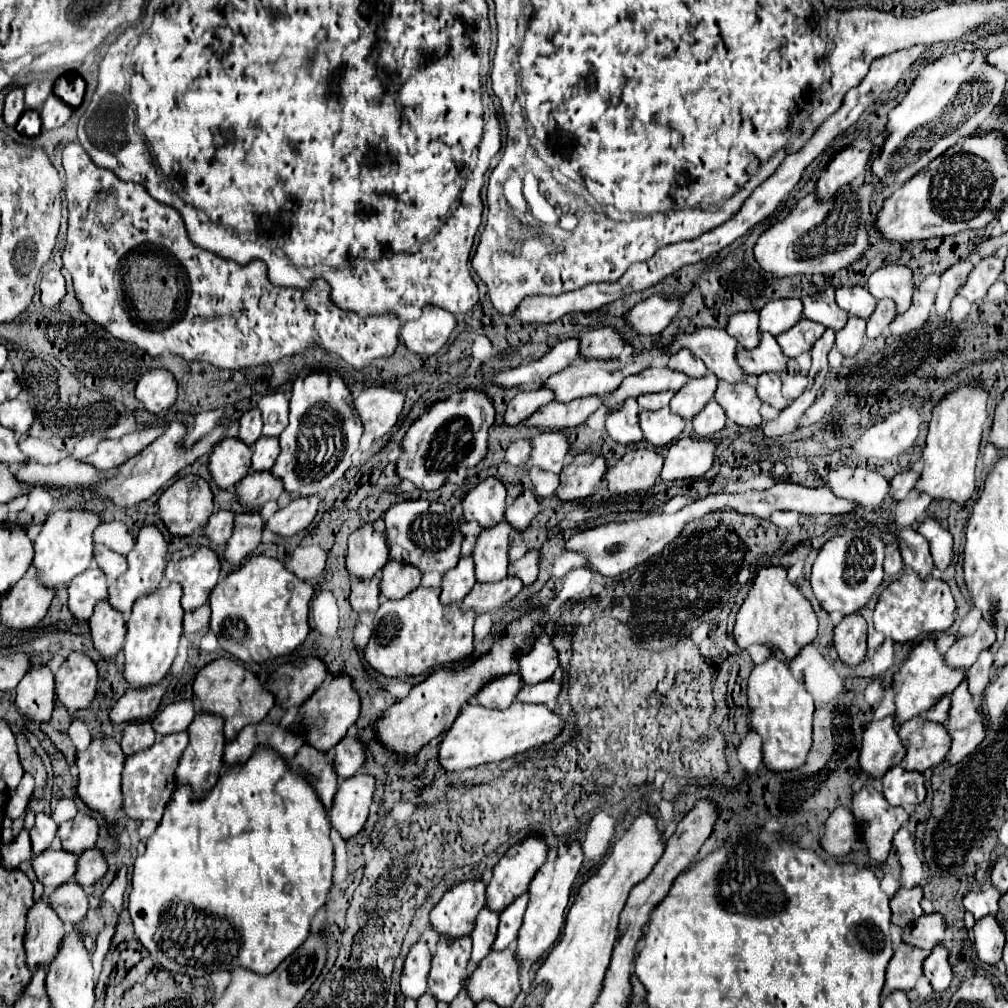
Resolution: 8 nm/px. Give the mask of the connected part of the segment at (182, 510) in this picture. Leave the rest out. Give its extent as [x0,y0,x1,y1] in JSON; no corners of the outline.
[158,475,214,537]

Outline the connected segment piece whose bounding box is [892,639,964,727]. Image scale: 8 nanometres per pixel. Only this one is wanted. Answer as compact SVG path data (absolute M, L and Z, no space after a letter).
M924 639L920 645L914 647L906 663L900 667L898 673L894 673L892 679L892 689L894 689L894 721L896 727L900 727L904 721L928 711L942 695L952 695L952 691L958 687L962 681L964 671L956 671L954 667L948 667L942 659L942 655L936 651L934 639Z

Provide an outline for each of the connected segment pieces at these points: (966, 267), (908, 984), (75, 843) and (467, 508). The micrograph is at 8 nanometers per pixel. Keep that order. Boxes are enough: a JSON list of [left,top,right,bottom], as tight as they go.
[[934,261,972,317],[882,943,924,997],[56,813,98,855],[462,479,506,529]]

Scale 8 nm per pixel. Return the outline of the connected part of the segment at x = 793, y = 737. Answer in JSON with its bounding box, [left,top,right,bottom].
[748,659,812,771]

